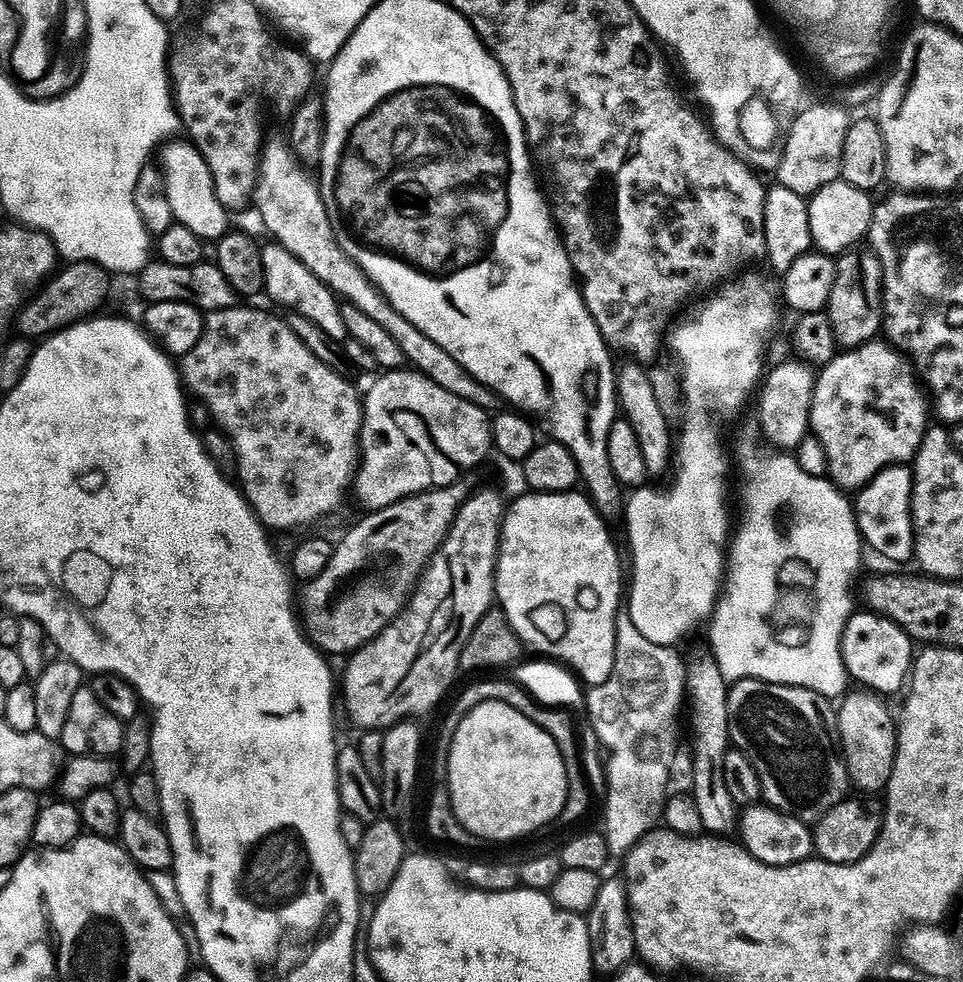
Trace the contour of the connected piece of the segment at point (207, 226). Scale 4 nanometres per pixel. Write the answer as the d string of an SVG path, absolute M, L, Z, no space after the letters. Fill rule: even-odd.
M172 138L163 145L162 171L166 182L166 198L170 198L170 210L175 223L194 230L202 242L215 242L229 231L229 209L218 202L214 190L214 178L202 158L202 154L191 142L184 138Z

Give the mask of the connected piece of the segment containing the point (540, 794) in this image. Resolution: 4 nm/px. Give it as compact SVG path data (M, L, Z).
M487 700L460 719L449 744L446 785L453 814L473 837L516 840L559 817L568 797L566 766L562 766L562 754L558 754L558 746L554 746L554 738L546 734L543 724L534 723L514 706L506 706L506 702Z

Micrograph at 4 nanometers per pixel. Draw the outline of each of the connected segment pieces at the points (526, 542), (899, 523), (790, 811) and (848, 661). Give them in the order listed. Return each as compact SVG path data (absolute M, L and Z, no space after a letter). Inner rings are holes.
M531 490L525 491L525 496L520 496L516 501L509 503L507 505L504 521L500 527L500 548L496 551L496 570L494 573L494 596L498 601L498 607L504 611L506 618L510 622L510 626L520 635L521 641L525 645L528 644L533 648L534 653L539 654L544 658L551 658L553 661L563 662L585 685L591 686L598 683L606 682L607 678L610 677L611 667L614 666L614 650L615 650L615 620L616 614L622 608L622 584L620 588L620 556L616 553L616 544L612 541L612 536L608 533L608 528L606 525L605 517L601 516L599 512L596 511L595 504L592 503L591 499L583 491L576 492L577 490L569 490L567 492L534 492Z
M889 464L867 485L855 493L856 525L863 543L880 556L900 564L914 556L912 539L912 469L904 464Z
M738 680L728 690L728 738L754 766L763 799L769 808L776 808L809 826L815 825L824 817L826 810L845 799L850 789L848 768L834 743L829 721L828 724L824 721L816 703L818 697L815 692L765 680Z
M871 610L863 611L853 611L852 617L842 630L840 649L844 669L848 671L853 681L857 680L860 683L857 685L865 689L877 694L896 691L899 693L910 675L914 659L913 641L887 616L879 616L877 612Z

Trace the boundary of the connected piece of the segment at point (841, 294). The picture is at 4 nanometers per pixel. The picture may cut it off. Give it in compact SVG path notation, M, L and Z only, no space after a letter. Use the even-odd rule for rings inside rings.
M849 250L841 252L835 257L836 273L834 274L834 286L830 286L830 298L826 305L826 311L830 318L830 326L834 330L834 338L841 349L857 348L859 344L865 344L873 339L882 328L882 312L872 301L868 288L864 284L883 285L884 275L880 269L880 260L871 250Z

